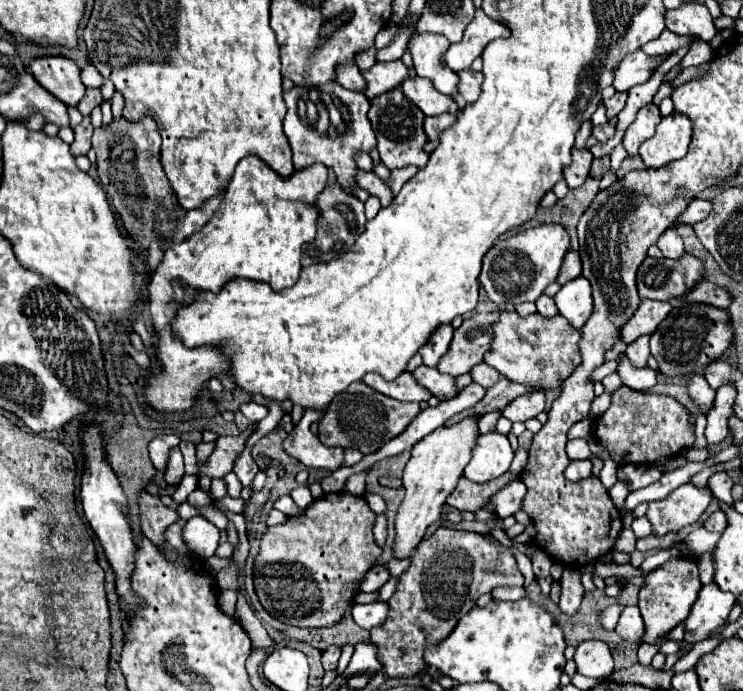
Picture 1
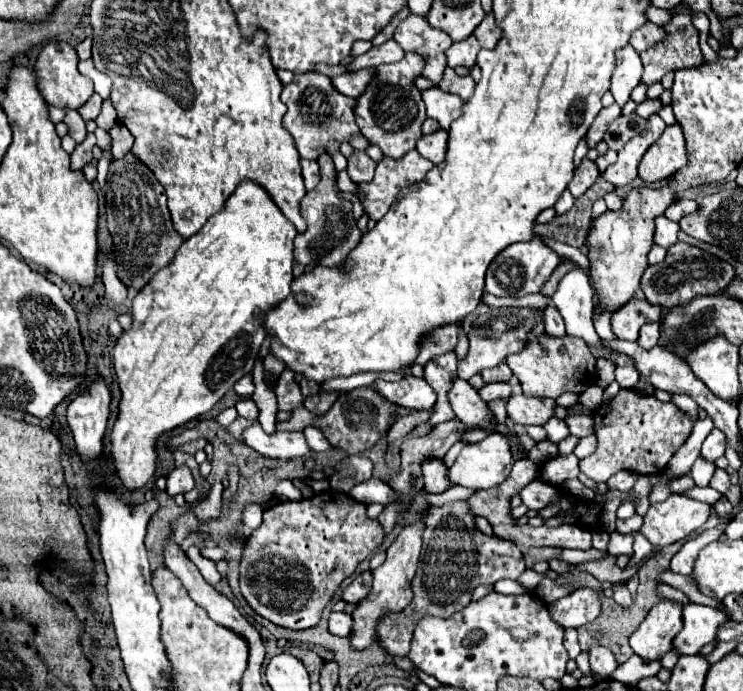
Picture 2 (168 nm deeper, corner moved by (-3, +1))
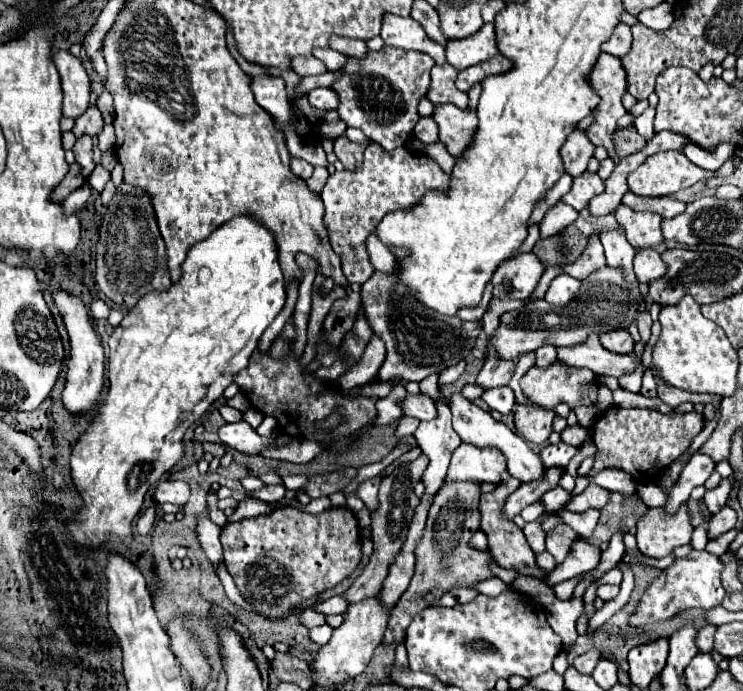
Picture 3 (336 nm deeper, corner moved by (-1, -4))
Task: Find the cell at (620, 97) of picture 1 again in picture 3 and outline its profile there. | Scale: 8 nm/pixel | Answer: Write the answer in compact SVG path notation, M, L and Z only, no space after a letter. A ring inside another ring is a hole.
M572 131L560 149L564 171L572 177L578 177L586 171L586 165L594 153L594 145L588 141L584 131Z

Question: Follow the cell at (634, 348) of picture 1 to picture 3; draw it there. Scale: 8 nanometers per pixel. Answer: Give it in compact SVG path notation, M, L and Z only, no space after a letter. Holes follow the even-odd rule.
M606 265L606 267L600 267L594 273L590 273L586 279L582 279L576 299L572 299L572 303L568 303L564 307L554 307L554 305L546 303L544 299L540 299L540 301L528 303L526 307L522 307L518 311L504 313L502 319L500 319L500 327L496 329L494 337L488 343L496 349L496 355L500 359L516 359L516 357L520 357L526 351L536 351L544 343L552 343L554 347L572 347L576 343L584 343L584 339L588 339L590 333L598 333L600 335L600 333L606 333L608 327L614 327L614 319L622 319L622 321L628 319L626 325L620 325L620 327L630 327L632 323L636 323L642 341L648 341L650 339L652 319L650 319L648 311L642 311L642 313L638 311L640 301L646 301L646 295L640 291L640 285L638 283L628 283L624 279L624 271L620 267L608 267Z

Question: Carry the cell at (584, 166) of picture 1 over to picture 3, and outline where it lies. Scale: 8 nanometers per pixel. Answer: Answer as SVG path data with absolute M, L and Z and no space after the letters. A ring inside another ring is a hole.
M584 171L580 177L574 179L572 189L562 197L562 201L574 207L576 211L582 211L588 205L588 201L594 195L600 195L602 191L604 191L604 181L598 177L598 173Z

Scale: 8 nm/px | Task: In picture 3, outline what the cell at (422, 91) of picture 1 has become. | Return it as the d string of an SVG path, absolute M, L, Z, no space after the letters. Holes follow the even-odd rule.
M440 105L434 109L432 119L440 127L440 141L446 145L448 153L460 157L476 133L476 111L460 111L454 105Z

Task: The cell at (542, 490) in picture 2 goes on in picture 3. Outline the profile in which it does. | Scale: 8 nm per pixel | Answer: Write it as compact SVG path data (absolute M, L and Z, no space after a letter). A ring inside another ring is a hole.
M554 487L548 493L544 493L542 501L544 501L546 511L558 511L570 501L570 497L572 497L572 491L566 491L562 487Z

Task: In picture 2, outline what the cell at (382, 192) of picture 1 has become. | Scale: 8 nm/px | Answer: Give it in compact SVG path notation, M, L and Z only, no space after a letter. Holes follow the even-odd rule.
M354 150L354 154L348 158L348 176L354 182L370 182L370 178L374 178L374 170L376 170L376 162L360 150Z

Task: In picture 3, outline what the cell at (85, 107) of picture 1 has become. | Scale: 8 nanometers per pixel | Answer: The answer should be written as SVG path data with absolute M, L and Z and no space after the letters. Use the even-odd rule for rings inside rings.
M88 107L88 111L76 119L76 125L72 129L72 133L78 137L82 135L90 135L90 137L96 137L104 127L104 121L102 121L102 115L98 111L98 107Z

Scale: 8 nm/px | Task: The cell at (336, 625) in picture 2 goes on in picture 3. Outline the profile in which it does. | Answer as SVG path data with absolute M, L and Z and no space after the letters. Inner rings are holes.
M320 625L320 627L312 627L312 629L308 629L308 637L310 637L310 641L314 641L314 643L318 643L318 645L324 645L324 643L328 643L328 639L332 637L332 627L328 627L328 625Z

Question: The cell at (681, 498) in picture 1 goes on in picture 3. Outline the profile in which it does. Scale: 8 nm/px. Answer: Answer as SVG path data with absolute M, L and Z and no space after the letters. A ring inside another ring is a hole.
M682 505L676 515L666 515L660 507L650 507L636 525L638 551L652 559L666 557L676 547L688 545L692 531L694 527L686 505Z

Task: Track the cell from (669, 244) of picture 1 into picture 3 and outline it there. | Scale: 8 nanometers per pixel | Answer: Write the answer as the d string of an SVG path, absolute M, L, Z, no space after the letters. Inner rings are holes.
M620 205L616 207L614 215L632 247L654 247L664 241L662 231L660 231L662 217L658 213L632 211L630 207Z

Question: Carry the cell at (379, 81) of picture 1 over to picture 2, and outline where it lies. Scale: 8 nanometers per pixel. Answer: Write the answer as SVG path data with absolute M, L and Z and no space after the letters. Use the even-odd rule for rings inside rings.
M356 70L354 74L348 72L348 74L332 78L332 84L338 92L358 98L362 94L362 90L366 90L366 86L374 80L374 74L376 74L376 70Z

